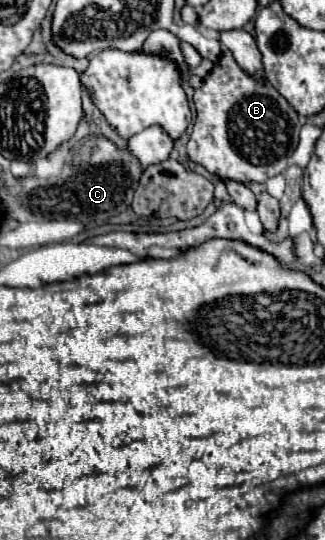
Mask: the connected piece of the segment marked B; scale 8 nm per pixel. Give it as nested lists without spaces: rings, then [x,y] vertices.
[[[223,48],[221,58],[215,62],[213,70],[203,78],[203,84],[195,90],[193,102],[197,108],[197,120],[187,144],[187,158],[191,162],[205,166],[207,172],[217,176],[221,182],[233,180],[239,184],[267,182],[269,178],[281,174],[289,166],[289,158],[299,142],[299,114],[271,84],[259,84],[253,78],[249,78],[237,66],[227,48]]]

